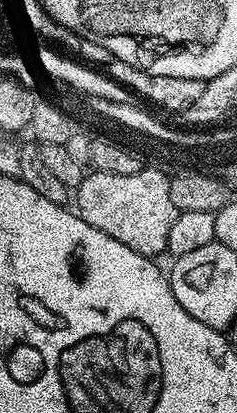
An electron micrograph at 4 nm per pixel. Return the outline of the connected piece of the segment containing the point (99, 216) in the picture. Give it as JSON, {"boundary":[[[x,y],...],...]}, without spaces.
{"boundary":[[[142,167],[134,175],[110,175],[109,173],[98,173],[95,171],[89,172],[82,179],[82,183],[77,185],[74,190],[74,201],[76,197],[76,205],[74,204],[75,212],[79,213],[81,219],[86,223],[90,223],[90,227],[98,227],[98,231],[102,231],[102,235],[110,235],[110,239],[118,239],[118,243],[122,243],[126,247],[130,247],[130,251],[140,253],[143,257],[159,258],[159,253],[162,254],[168,248],[168,240],[170,239],[170,227],[174,227],[174,219],[177,215],[177,209],[174,207],[174,202],[170,199],[170,177],[166,172],[163,173],[160,169],[148,169]]]}

